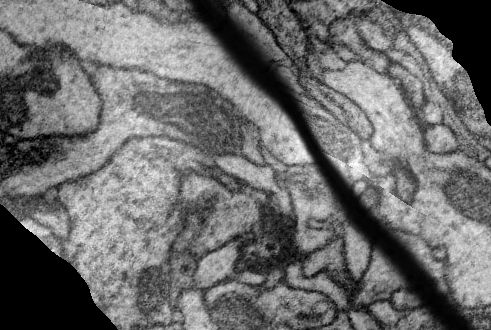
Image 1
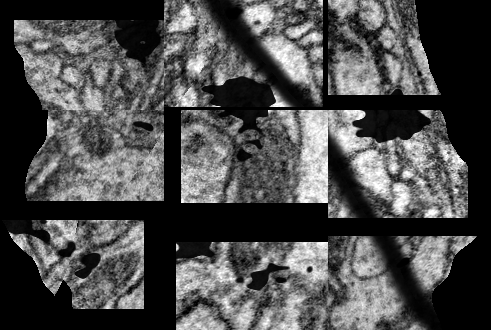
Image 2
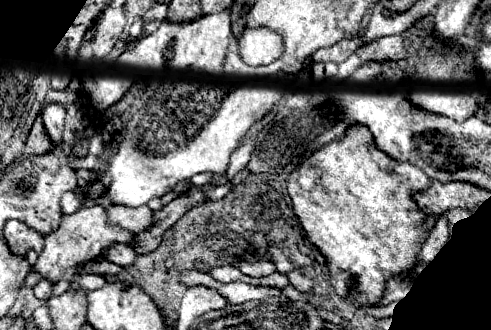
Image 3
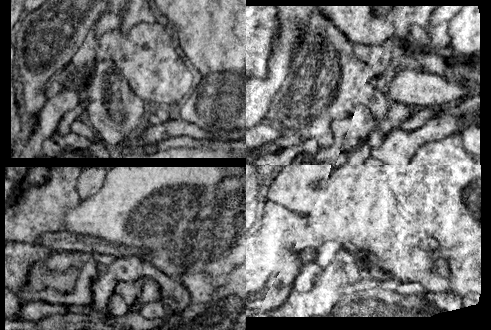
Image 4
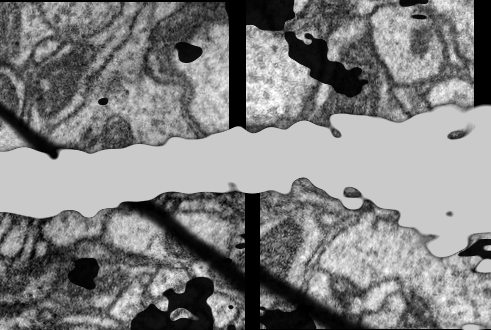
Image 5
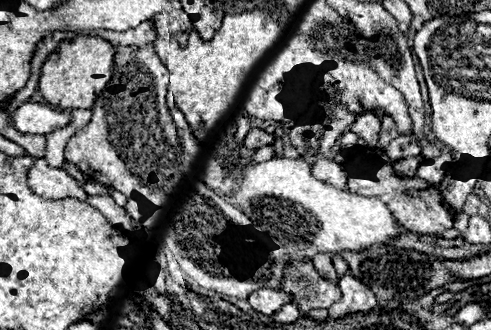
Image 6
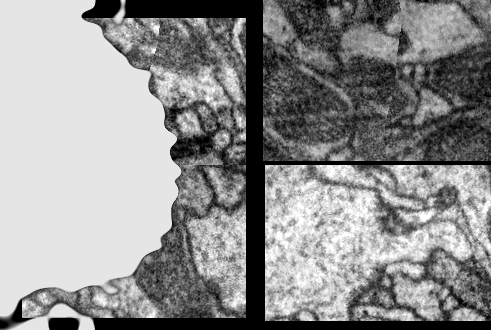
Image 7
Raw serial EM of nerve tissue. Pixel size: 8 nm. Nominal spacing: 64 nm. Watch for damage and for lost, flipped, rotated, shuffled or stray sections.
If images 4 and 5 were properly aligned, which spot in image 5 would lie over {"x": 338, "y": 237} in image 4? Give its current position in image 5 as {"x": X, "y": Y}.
{"x": 395, "y": 279}

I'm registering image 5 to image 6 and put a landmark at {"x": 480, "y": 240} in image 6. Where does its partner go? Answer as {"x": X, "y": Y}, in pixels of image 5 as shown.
{"x": 10, "y": 251}

